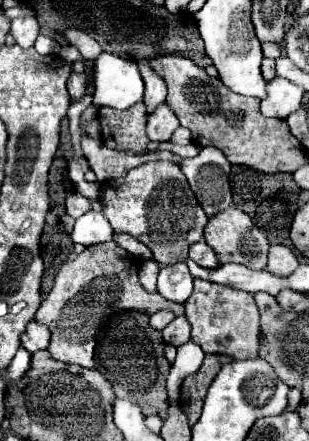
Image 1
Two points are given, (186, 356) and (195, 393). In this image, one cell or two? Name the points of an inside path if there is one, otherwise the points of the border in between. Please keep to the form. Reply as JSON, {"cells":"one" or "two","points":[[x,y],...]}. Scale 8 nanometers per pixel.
{"cells":"two","points":[[178,405],[180,388],[183,381],[201,368],[206,354]]}

